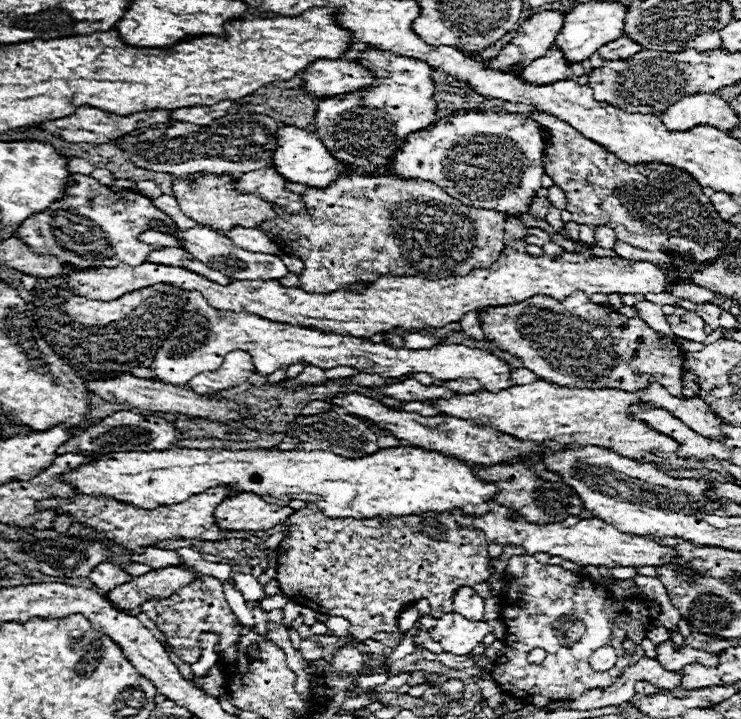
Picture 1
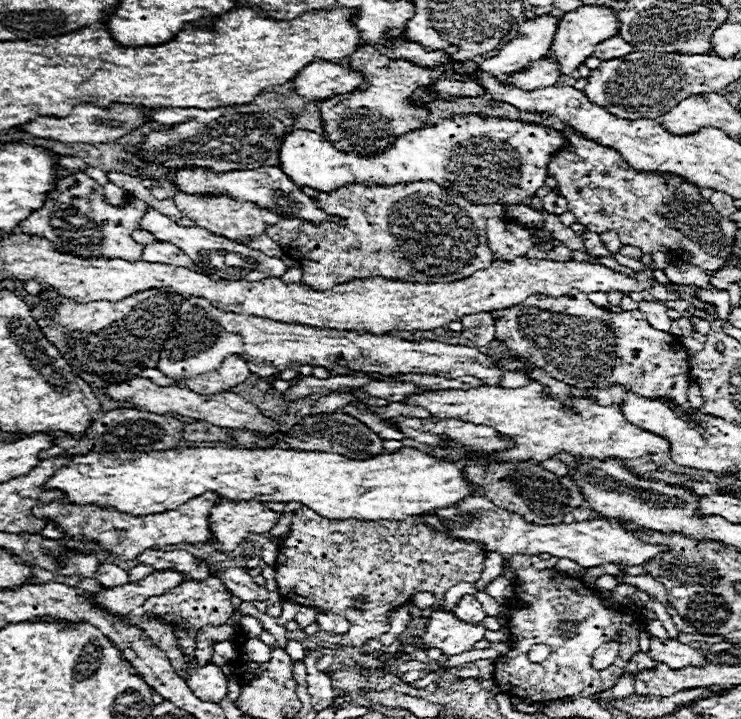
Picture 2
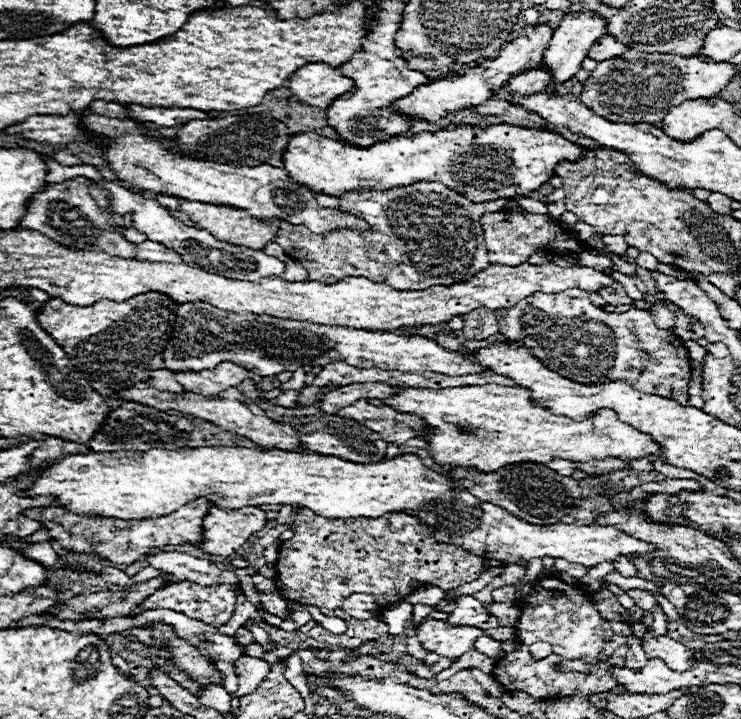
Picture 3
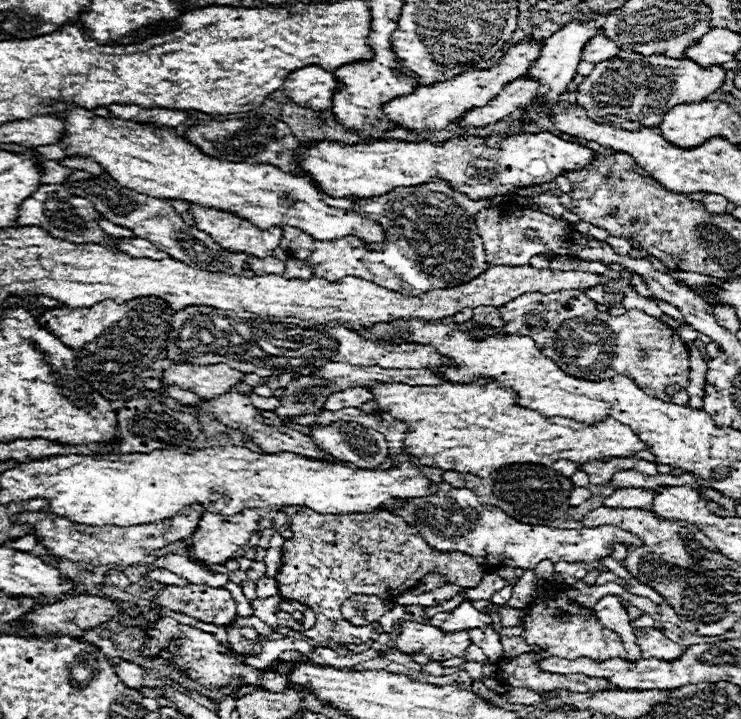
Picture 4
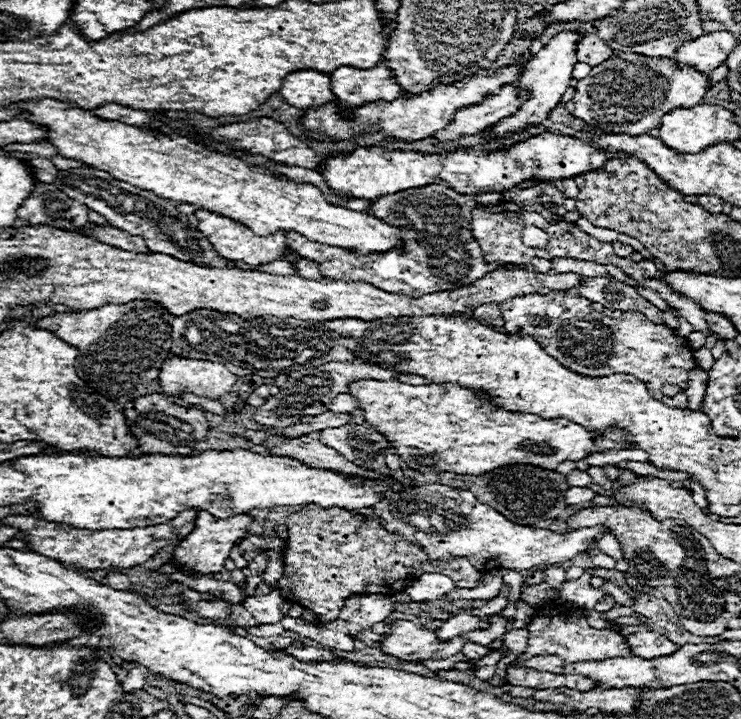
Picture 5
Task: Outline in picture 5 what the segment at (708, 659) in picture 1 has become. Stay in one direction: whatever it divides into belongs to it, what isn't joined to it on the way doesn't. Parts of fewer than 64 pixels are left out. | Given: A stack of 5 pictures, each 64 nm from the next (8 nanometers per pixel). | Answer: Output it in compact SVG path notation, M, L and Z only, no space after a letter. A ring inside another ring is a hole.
M624 626L620 634L630 644L632 654L640 656L640 658L668 656L678 650L678 646L674 642L670 642L662 634L656 634L644 626Z

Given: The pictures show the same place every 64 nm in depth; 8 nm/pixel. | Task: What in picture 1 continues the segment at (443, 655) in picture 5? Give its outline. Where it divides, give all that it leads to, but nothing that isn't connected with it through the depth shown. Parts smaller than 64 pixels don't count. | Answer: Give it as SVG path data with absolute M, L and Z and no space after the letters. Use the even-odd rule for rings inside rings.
M446 612L438 618L436 626L430 628L430 638L442 646L444 652L450 654L470 654L486 634L492 632L492 626L484 620L472 622L462 618L460 614Z

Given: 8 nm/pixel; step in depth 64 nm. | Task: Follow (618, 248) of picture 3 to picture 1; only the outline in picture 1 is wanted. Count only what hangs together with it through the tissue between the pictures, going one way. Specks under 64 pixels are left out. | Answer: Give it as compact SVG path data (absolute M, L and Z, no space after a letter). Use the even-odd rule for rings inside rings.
M598 226L598 228L594 228L594 240L596 240L596 244L600 248L610 250L614 246L614 242L616 242L616 234L608 226Z

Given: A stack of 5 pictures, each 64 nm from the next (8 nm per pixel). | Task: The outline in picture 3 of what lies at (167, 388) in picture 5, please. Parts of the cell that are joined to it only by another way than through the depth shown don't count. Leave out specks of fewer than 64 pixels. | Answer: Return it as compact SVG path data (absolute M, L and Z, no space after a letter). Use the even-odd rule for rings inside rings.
M222 362L214 370L202 370L202 372L176 372L174 378L184 386L184 390L202 394L202 396L216 396L246 378L250 378L250 372L242 366L236 366L232 362Z

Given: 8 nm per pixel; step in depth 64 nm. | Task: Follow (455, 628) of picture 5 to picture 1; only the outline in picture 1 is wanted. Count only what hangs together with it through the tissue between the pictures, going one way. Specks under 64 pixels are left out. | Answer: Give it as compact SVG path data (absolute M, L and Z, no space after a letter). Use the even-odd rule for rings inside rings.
M462 586L456 590L454 598L452 598L452 604L454 604L454 612L468 618L468 620L482 620L482 614L484 614L484 602L482 598L470 588L470 586Z

